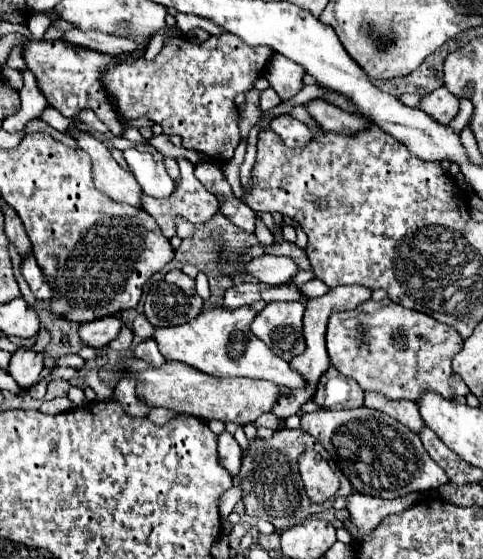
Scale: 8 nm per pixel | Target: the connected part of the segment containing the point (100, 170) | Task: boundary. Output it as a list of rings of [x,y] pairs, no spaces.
[[[75,129],[75,139],[83,151],[89,153],[93,161],[93,179],[95,187],[105,193],[109,199],[117,203],[127,203],[131,207],[141,209],[141,187],[133,173],[125,171],[109,153],[105,143],[95,139],[89,133],[81,133]]]

